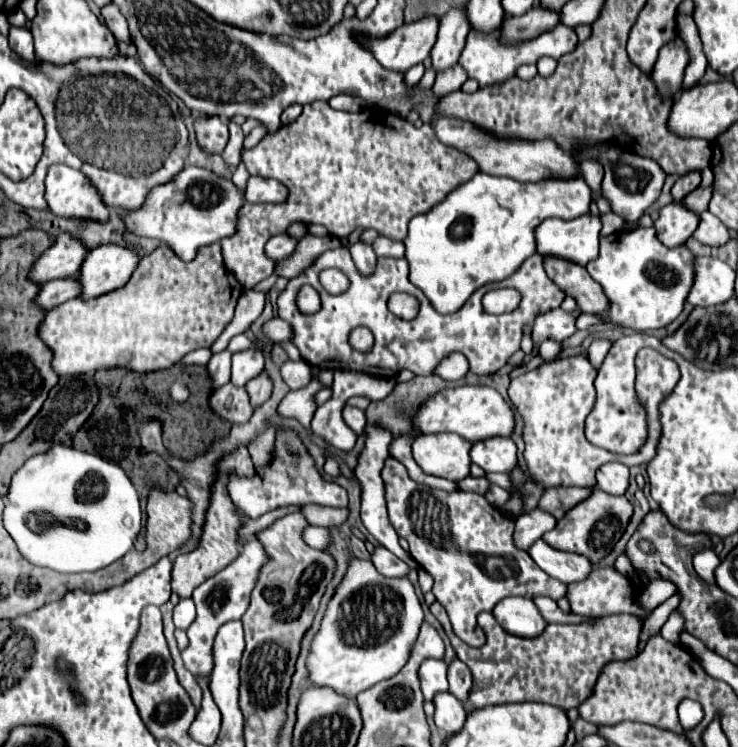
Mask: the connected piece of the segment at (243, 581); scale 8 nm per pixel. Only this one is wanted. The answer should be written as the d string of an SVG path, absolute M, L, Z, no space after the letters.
M248 537L244 543L240 543L240 555L236 557L236 561L232 561L218 575L210 577L206 583L202 583L194 591L192 599L196 603L196 619L188 627L190 645L186 651L182 651L184 665L190 673L208 675L214 669L212 645L214 645L214 637L218 633L218 627L224 625L226 621L240 619L244 615L244 611L248 609L248 603L250 603L250 591L256 583L256 575L258 575L260 567L264 565L264 559L266 559L266 555L264 555L264 549L260 547L260 543L254 537Z

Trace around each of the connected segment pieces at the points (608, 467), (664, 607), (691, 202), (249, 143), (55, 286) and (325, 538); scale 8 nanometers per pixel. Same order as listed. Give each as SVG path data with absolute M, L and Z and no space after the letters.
M604 463L596 471L596 487L610 495L624 495L628 489L628 467L622 463Z
M674 594L650 613L640 632L638 653L644 651L644 647L650 637L660 632L669 615L678 607L679 603L680 595Z
M698 187L696 191L688 193L680 203L682 203L686 209L690 209L692 213L700 215L702 211L706 211L706 209L708 209L710 195L712 195L712 187L706 187L706 189L700 189L700 187Z
M259 125L252 132L249 136L245 137L243 146L246 149L250 149L257 145L260 140L267 134L267 130L264 126Z
M54 279L54 281L48 281L40 287L40 291L36 293L36 299L34 299L34 305L42 311L50 311L54 309L56 305L68 301L68 299L74 299L78 295L78 289L80 285L76 285L74 279Z
M308 525L308 527L302 531L302 535L304 535L304 543L310 545L310 547L314 547L314 549L322 549L322 547L326 547L328 541L330 541L330 533L328 533L328 529L324 529L324 527L310 527L310 525Z

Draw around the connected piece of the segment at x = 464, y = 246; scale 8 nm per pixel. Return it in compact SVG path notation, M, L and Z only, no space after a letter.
M476 173L470 181L456 187L442 203L424 215L416 215L408 225L408 235L404 239L406 259L410 263L410 281L416 285L432 303L432 307L442 313L456 313L462 303L478 287L502 281L516 273L520 265L536 253L534 227L548 217L576 219L588 213L592 203L592 189L586 185L582 175L576 179L548 179L548 183L520 183L510 177L494 177L488 173Z

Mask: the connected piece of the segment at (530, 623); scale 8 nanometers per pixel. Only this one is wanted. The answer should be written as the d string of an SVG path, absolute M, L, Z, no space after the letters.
M509 596L502 599L492 609L492 615L504 627L504 631L520 637L538 635L538 631L548 625L534 601L526 597Z

